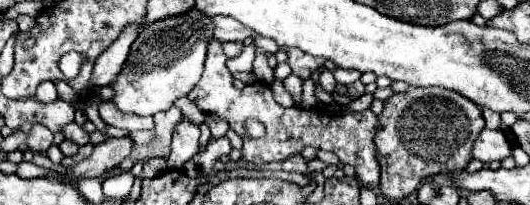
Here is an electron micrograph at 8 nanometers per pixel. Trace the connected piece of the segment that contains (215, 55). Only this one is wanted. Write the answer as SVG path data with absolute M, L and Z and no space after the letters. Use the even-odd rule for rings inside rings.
M216 39L208 43L208 57L206 67L202 73L202 79L196 83L196 87L188 93L188 97L204 111L218 115L220 119L228 121L230 127L242 137L244 141L244 161L250 161L254 165L264 165L270 161L282 161L292 153L300 153L306 145L312 145L314 149L326 149L338 155L342 163L348 163L356 167L358 181L368 187L376 187L380 183L380 163L376 159L376 145L374 145L374 133L378 125L378 115L372 113L372 109L358 111L358 113L332 113L322 109L300 109L300 107L282 107L276 103L274 93L270 85L262 81L254 81L252 85L246 85L244 89L234 87L234 77L226 69L226 55ZM248 117L254 117L266 125L266 135L262 139L250 139L244 133L244 121Z

